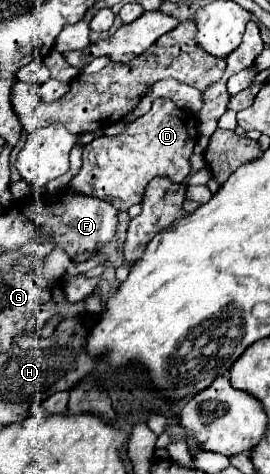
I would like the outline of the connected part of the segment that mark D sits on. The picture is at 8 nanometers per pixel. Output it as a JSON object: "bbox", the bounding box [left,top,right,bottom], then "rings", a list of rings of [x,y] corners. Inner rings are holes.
{"bbox":[69,99,197,211],"rings":[[[155,99],[151,105],[151,111],[137,121],[129,123],[121,135],[117,137],[97,137],[83,149],[83,167],[81,173],[73,177],[69,183],[69,191],[89,197],[99,197],[111,205],[115,205],[117,211],[127,211],[131,205],[141,203],[143,191],[147,183],[155,177],[167,177],[173,183],[183,183],[191,175],[191,163],[189,157],[193,153],[193,147],[197,143],[197,129],[195,129],[195,117],[189,111],[179,109],[171,99]]]}

